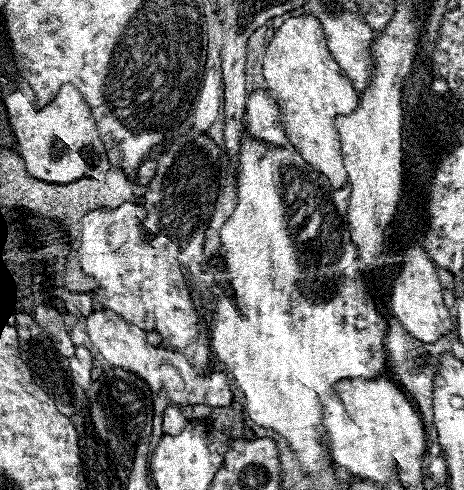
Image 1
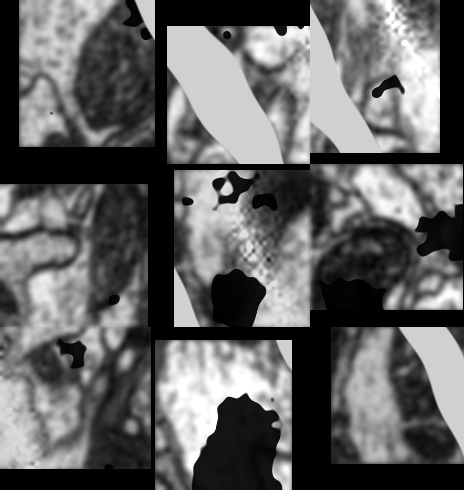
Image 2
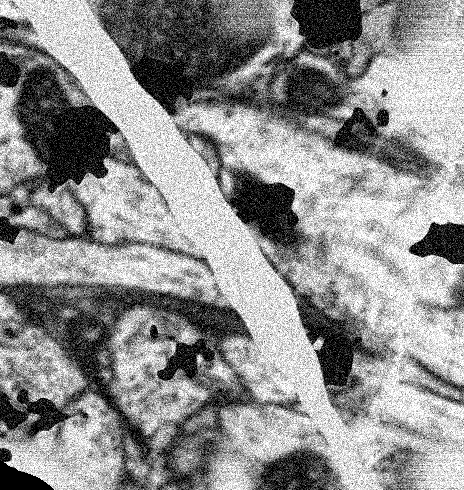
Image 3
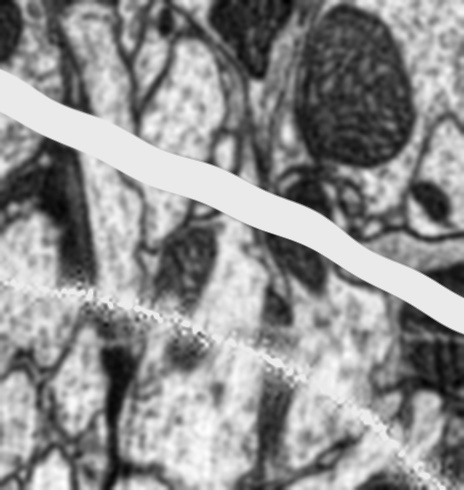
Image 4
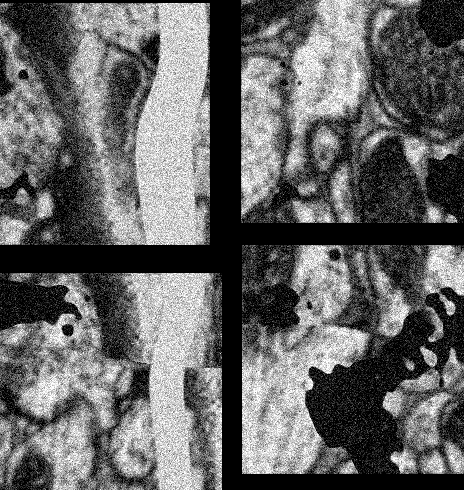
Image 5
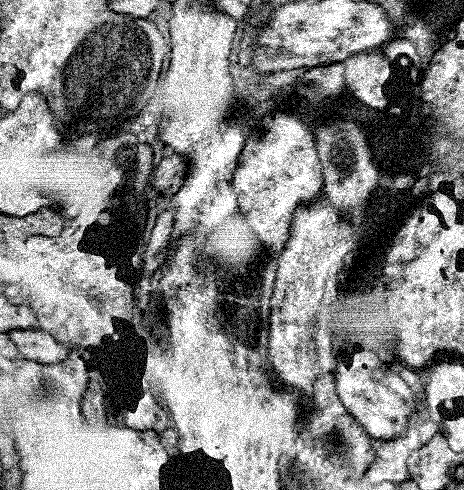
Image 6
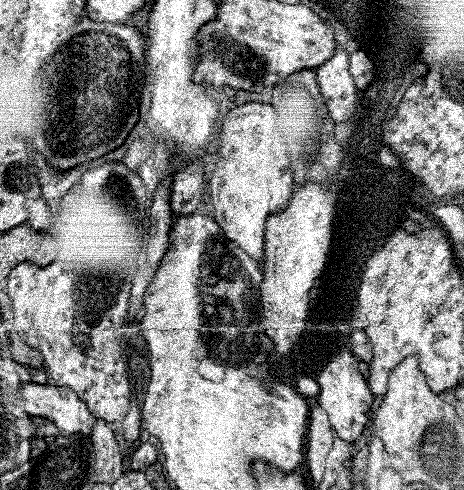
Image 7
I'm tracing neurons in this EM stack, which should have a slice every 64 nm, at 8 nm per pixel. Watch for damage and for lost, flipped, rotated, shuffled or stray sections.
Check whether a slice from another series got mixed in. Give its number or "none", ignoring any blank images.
none

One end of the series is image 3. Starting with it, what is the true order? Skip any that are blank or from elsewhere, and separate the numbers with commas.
3, 4, 1, 2, 7, 5, 6

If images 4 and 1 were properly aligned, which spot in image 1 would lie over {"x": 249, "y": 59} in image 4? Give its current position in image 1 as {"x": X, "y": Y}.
{"x": 247, "y": 26}

